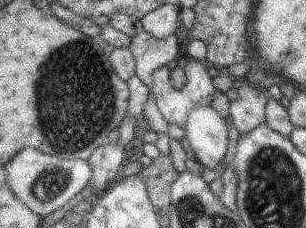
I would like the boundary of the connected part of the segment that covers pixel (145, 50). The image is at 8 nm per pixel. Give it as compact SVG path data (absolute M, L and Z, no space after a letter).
M143 29L139 36L132 39L130 49L136 60L136 75L149 88L153 88L155 72L159 68L173 66L182 60L179 38L175 34L159 40L153 38L148 30Z

